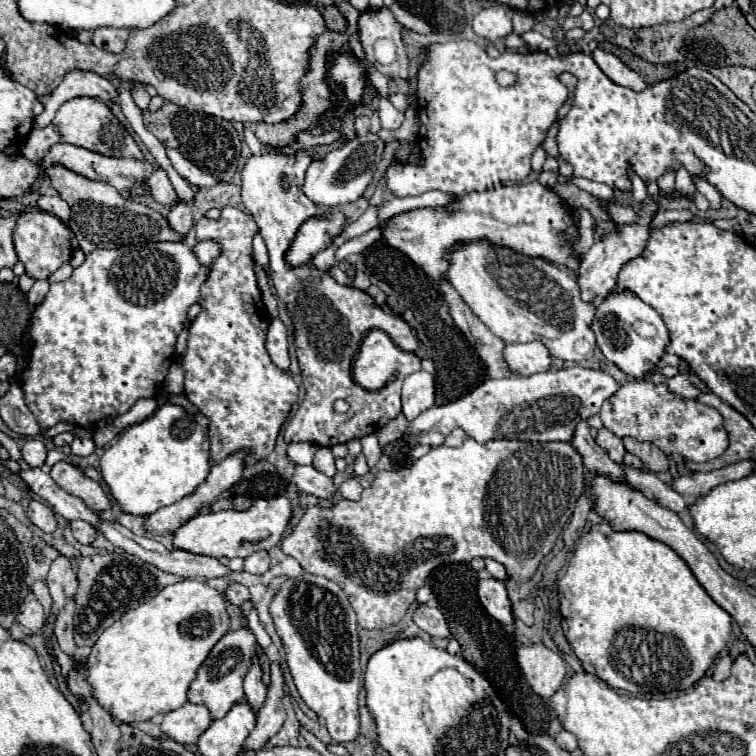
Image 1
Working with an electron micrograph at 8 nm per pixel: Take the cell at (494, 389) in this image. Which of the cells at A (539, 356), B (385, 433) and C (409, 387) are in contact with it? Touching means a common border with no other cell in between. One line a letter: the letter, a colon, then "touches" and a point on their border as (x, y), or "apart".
A: touches (532, 374)
B: touches (405, 431)
C: touches (422, 412)

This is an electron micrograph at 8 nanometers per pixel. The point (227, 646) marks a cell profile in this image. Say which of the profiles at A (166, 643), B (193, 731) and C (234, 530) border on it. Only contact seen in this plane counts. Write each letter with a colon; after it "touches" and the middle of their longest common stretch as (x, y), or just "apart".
A: touches (201, 664)
B: touches (205, 706)
C: apart

